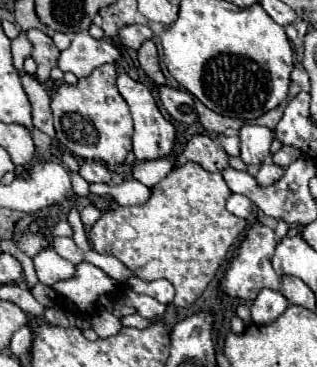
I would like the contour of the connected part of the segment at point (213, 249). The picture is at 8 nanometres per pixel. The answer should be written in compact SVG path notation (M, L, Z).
M187 162L173 168L167 178L157 182L151 188L151 198L143 206L115 206L111 212L103 214L91 228L91 244L101 254L117 256L141 280L169 280L175 286L175 306L189 308L213 280L231 246L241 238L247 226L247 220L227 212L225 200L229 194L231 190L221 174L207 172L199 164Z

